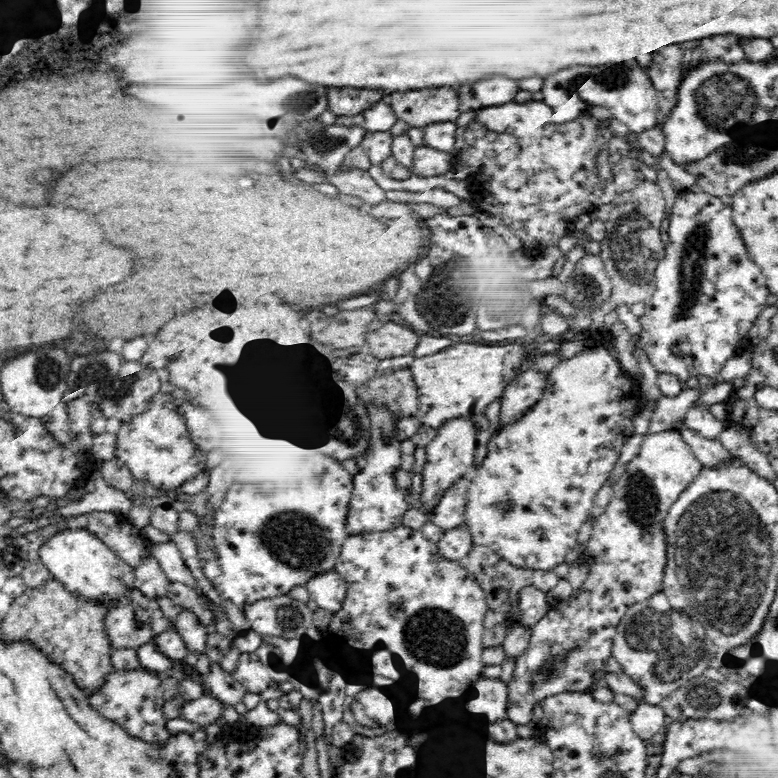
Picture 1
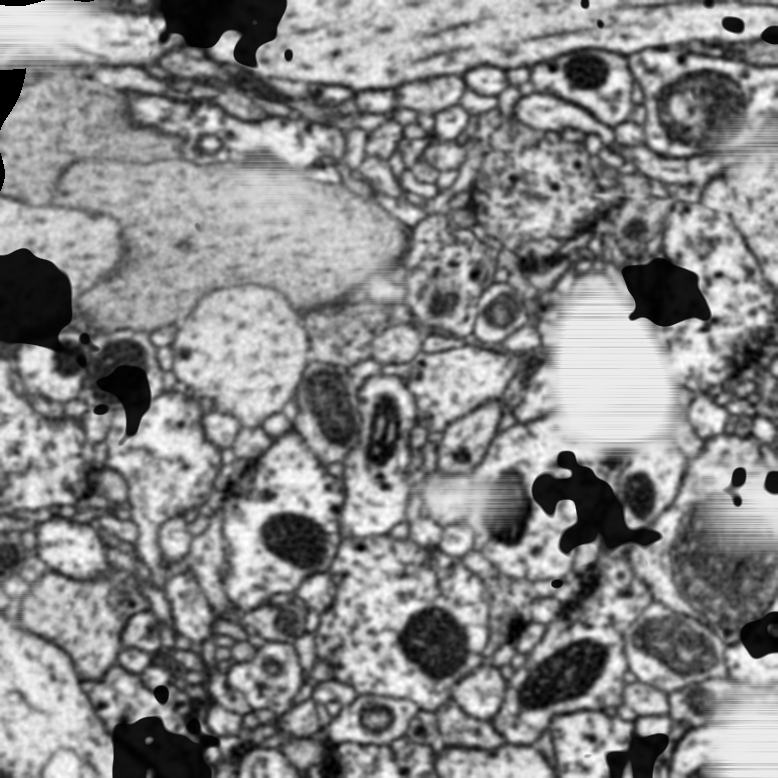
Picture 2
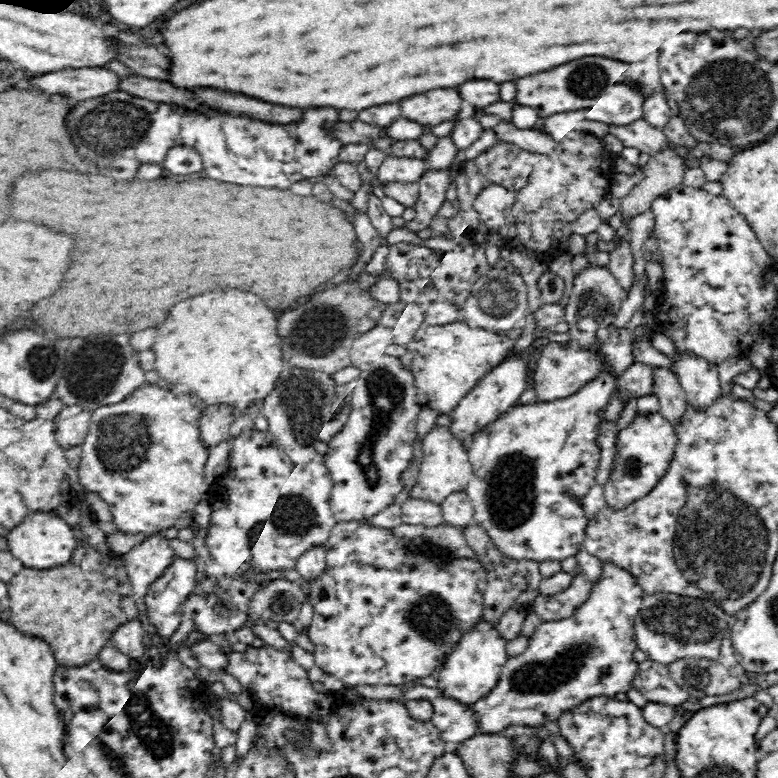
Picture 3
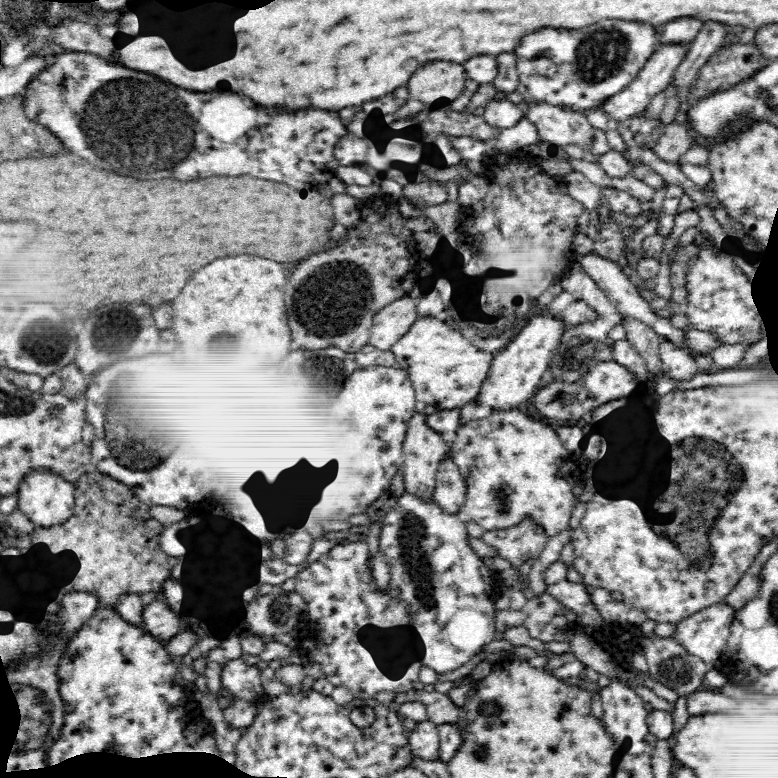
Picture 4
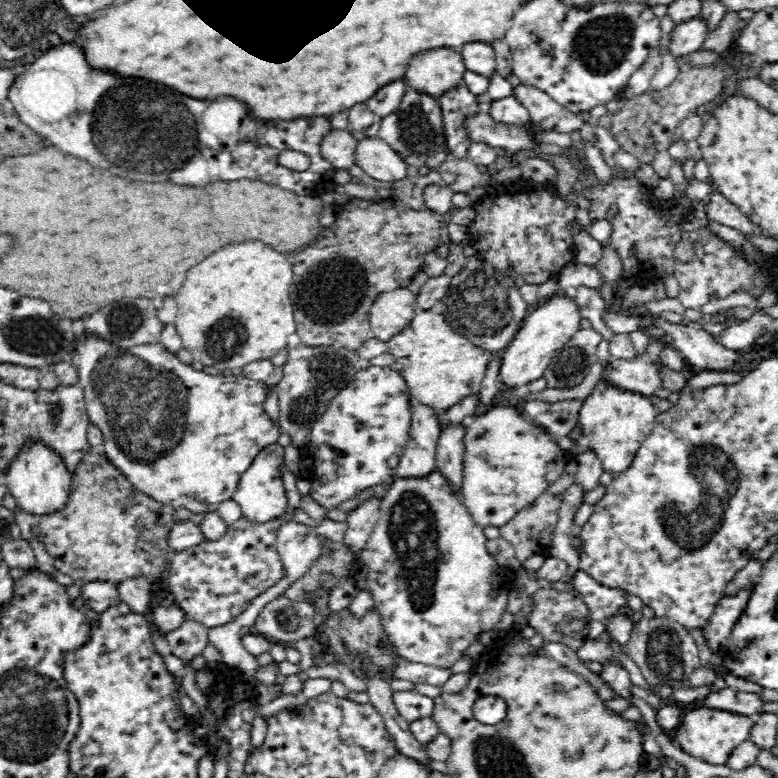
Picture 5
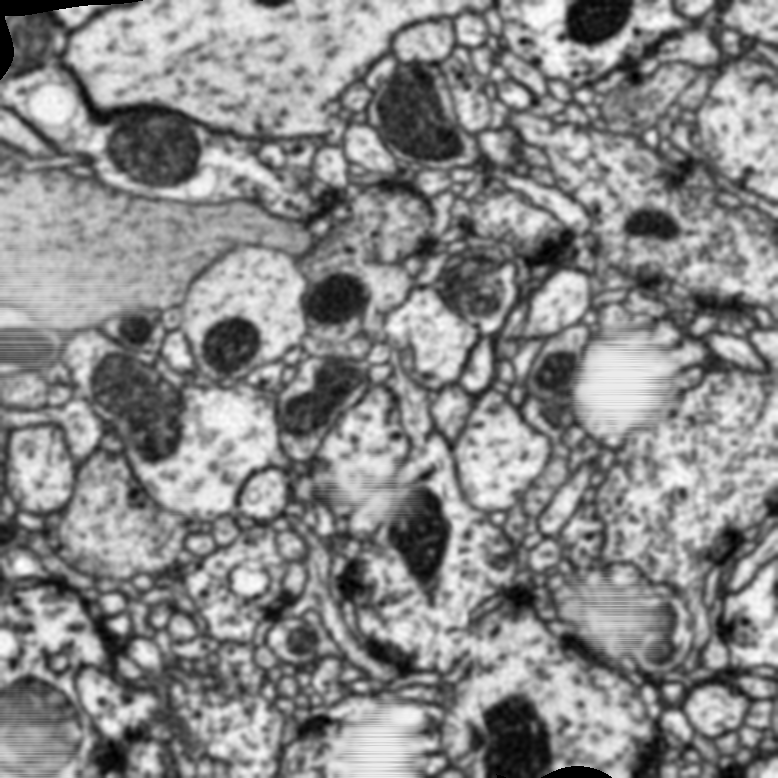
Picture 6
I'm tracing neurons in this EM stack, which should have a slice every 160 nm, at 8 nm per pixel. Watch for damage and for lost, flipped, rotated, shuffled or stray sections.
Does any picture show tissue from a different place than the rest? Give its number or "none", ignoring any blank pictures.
none

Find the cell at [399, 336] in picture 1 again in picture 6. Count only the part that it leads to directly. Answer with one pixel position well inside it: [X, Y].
[380, 287]

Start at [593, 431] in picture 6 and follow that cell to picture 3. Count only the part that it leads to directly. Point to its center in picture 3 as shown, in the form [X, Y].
[644, 451]

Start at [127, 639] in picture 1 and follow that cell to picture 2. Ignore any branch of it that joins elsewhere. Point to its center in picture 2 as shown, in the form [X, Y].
[142, 632]

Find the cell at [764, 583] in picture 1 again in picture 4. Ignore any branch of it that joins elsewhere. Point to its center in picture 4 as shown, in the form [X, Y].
[724, 470]

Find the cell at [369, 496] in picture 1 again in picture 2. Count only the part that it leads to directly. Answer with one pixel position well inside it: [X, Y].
[378, 493]

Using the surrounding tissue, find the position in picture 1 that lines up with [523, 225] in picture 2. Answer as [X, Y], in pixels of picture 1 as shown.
[523, 215]

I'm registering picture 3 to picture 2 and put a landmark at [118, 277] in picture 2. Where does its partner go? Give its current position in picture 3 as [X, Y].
[94, 288]

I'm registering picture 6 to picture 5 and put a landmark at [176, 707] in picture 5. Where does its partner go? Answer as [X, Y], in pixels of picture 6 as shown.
[180, 722]

